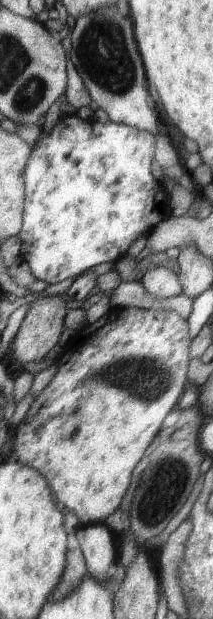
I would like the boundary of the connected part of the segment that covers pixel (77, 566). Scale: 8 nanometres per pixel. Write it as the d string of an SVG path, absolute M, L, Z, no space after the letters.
M80 547L69 549L68 564L65 565L64 576L60 577L60 582L53 589L49 600L51 602L59 602L63 598L67 598L83 580L87 574L87 564L85 564L85 556Z

